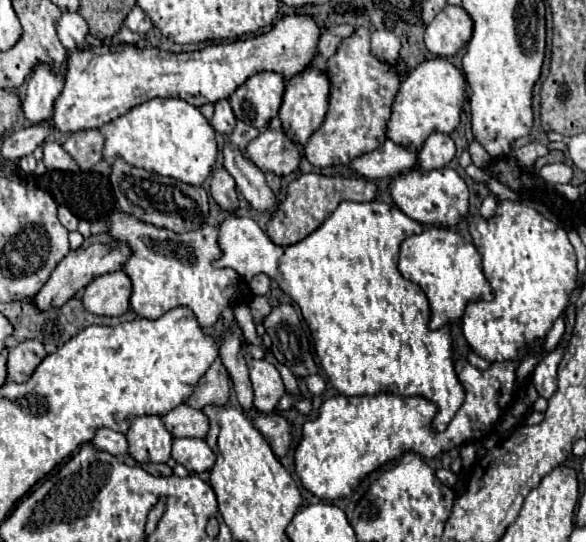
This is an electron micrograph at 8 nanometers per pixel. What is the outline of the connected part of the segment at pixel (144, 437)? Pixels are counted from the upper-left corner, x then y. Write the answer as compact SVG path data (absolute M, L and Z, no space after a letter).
M140 416L124 434L128 440L128 454L138 462L166 462L170 458L172 436L162 426L160 416Z

